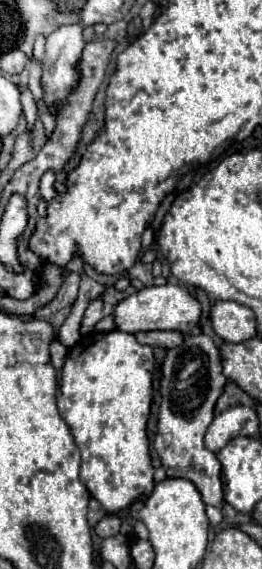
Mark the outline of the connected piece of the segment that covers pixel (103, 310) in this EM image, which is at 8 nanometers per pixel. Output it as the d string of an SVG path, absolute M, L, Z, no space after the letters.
M98 298L91 302L86 309L83 320L81 320L81 328L79 332L85 336L93 330L95 326L101 319L110 315L113 312L113 306L107 303L104 303L101 298Z

